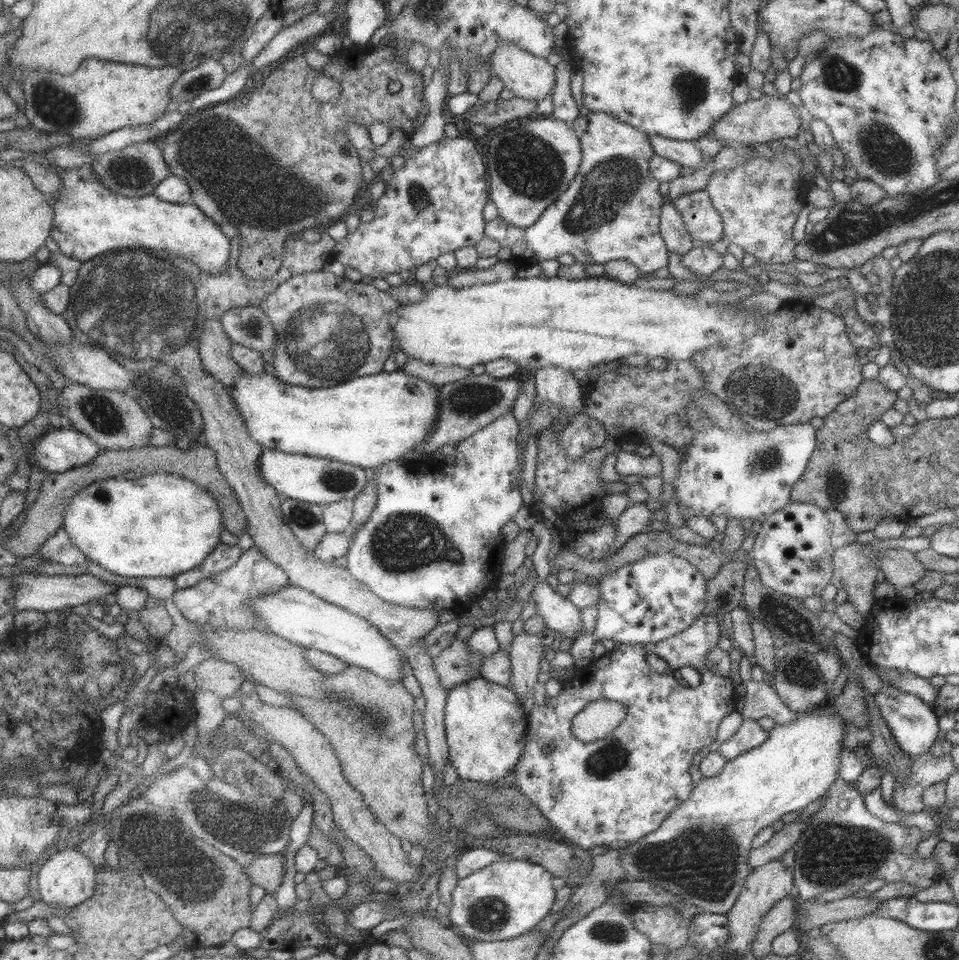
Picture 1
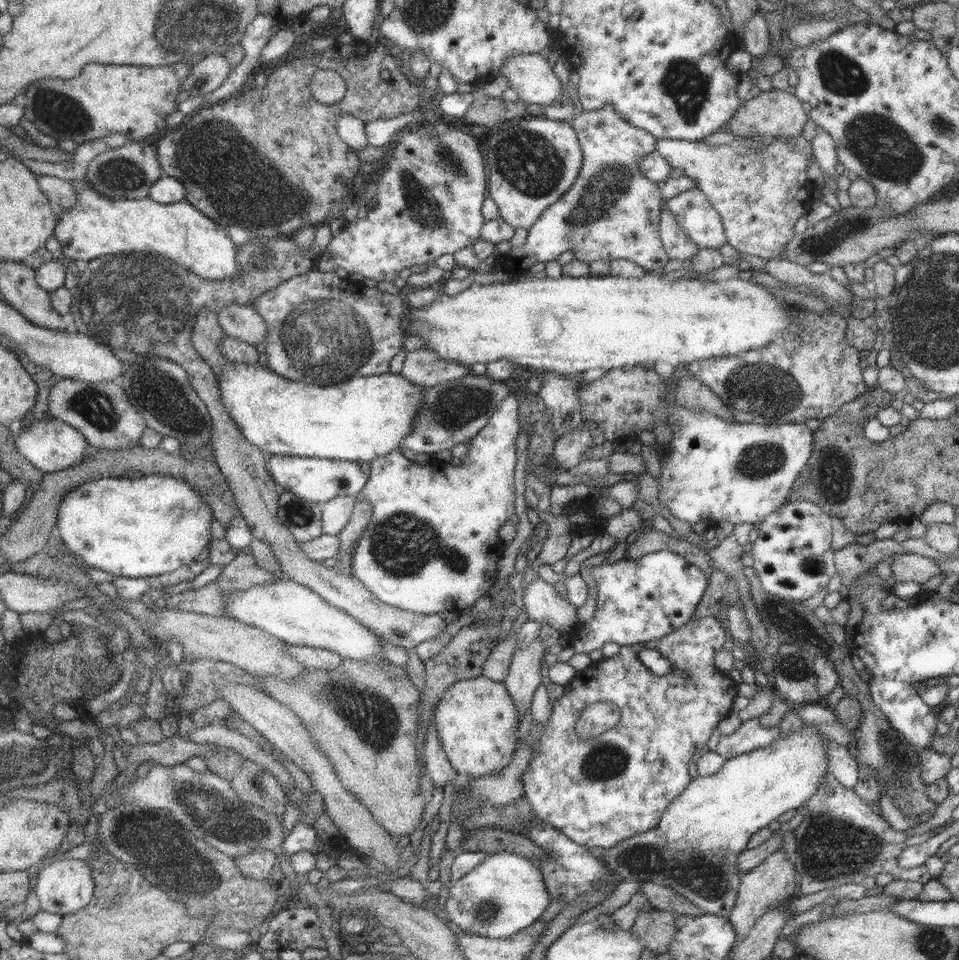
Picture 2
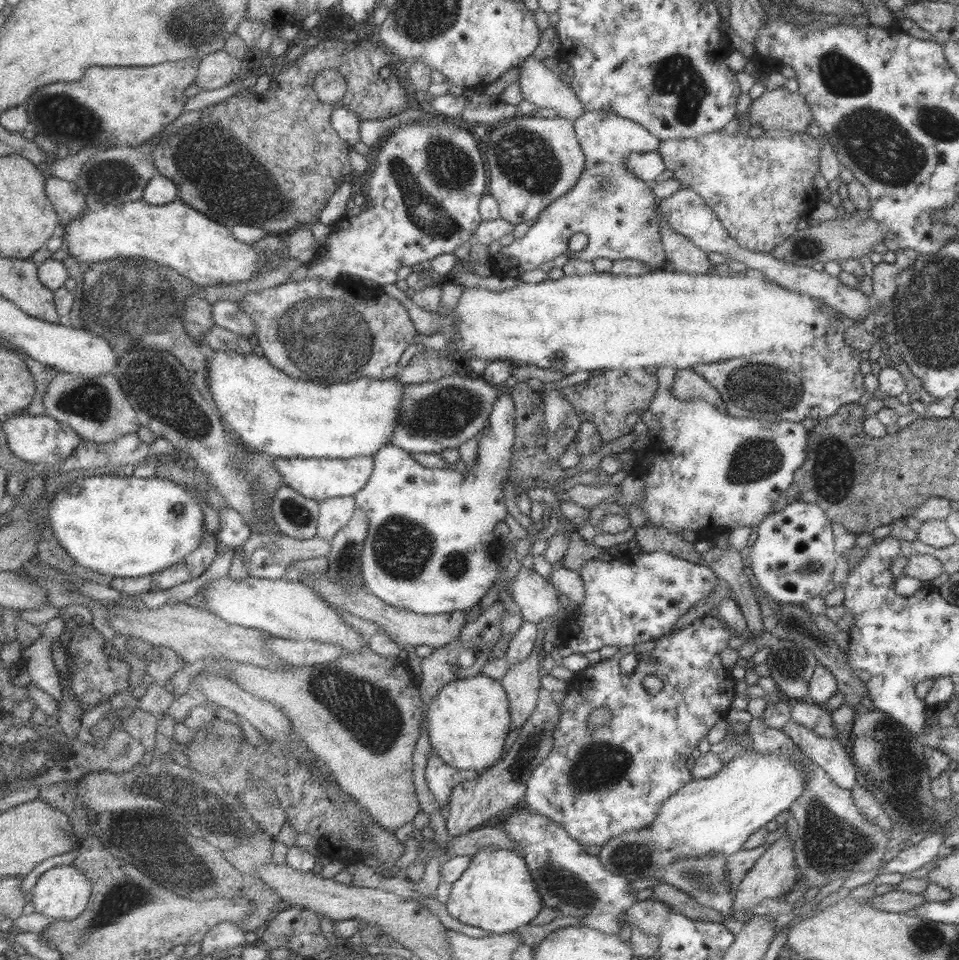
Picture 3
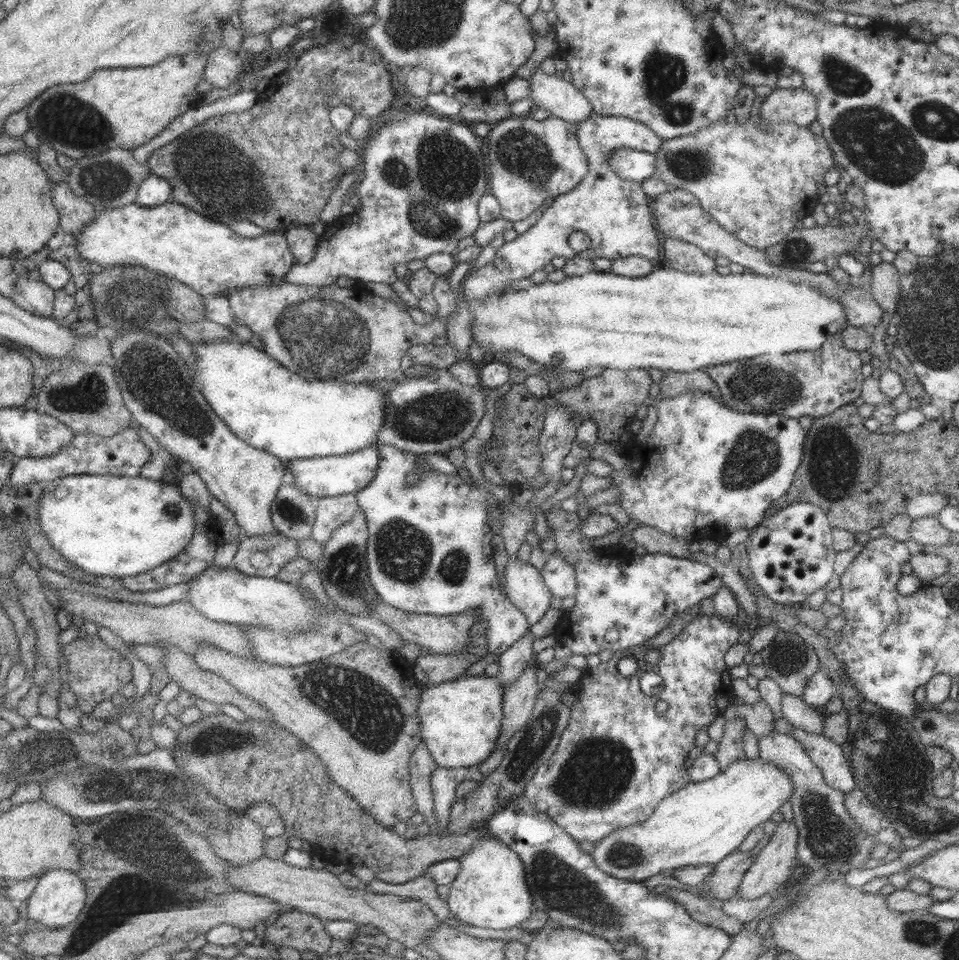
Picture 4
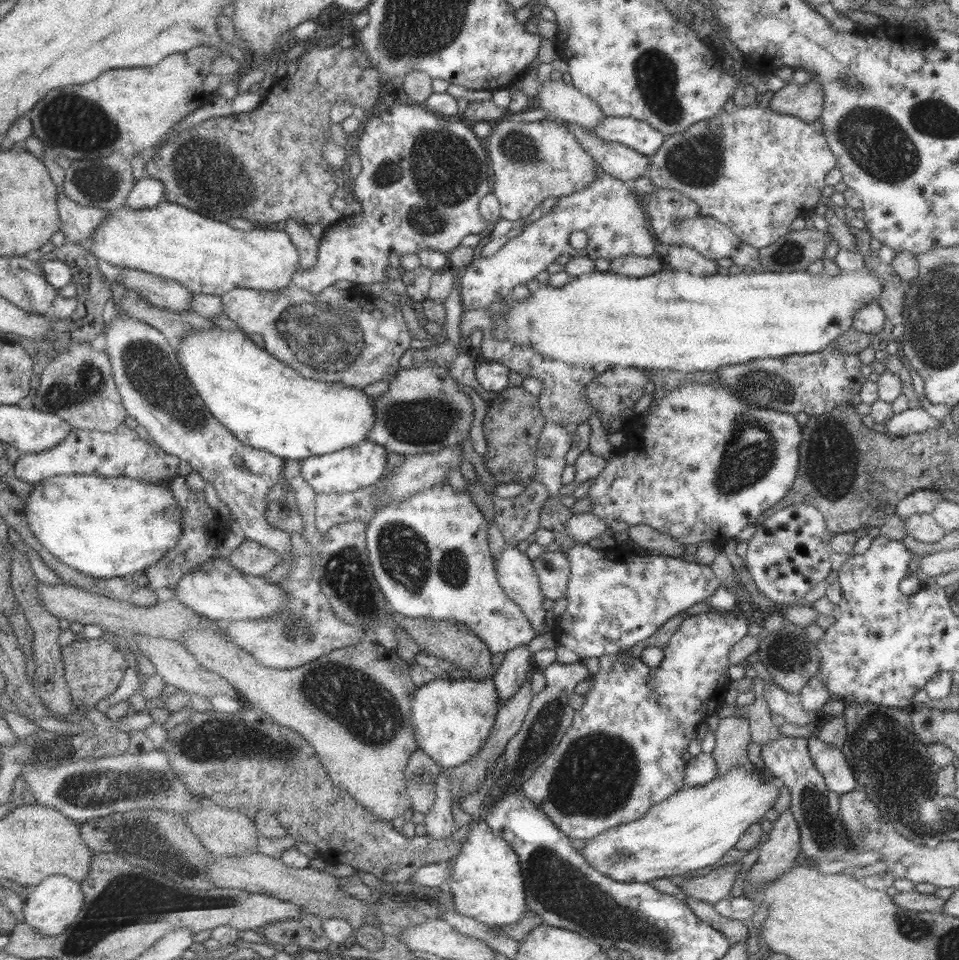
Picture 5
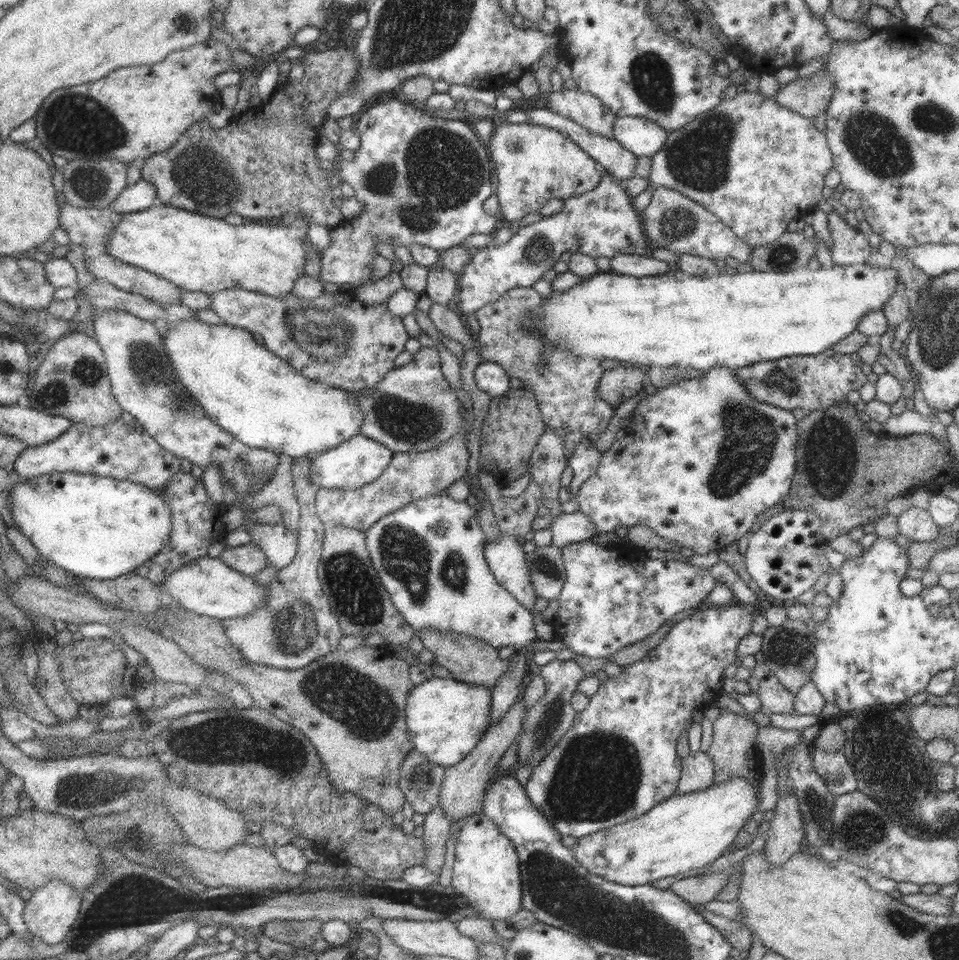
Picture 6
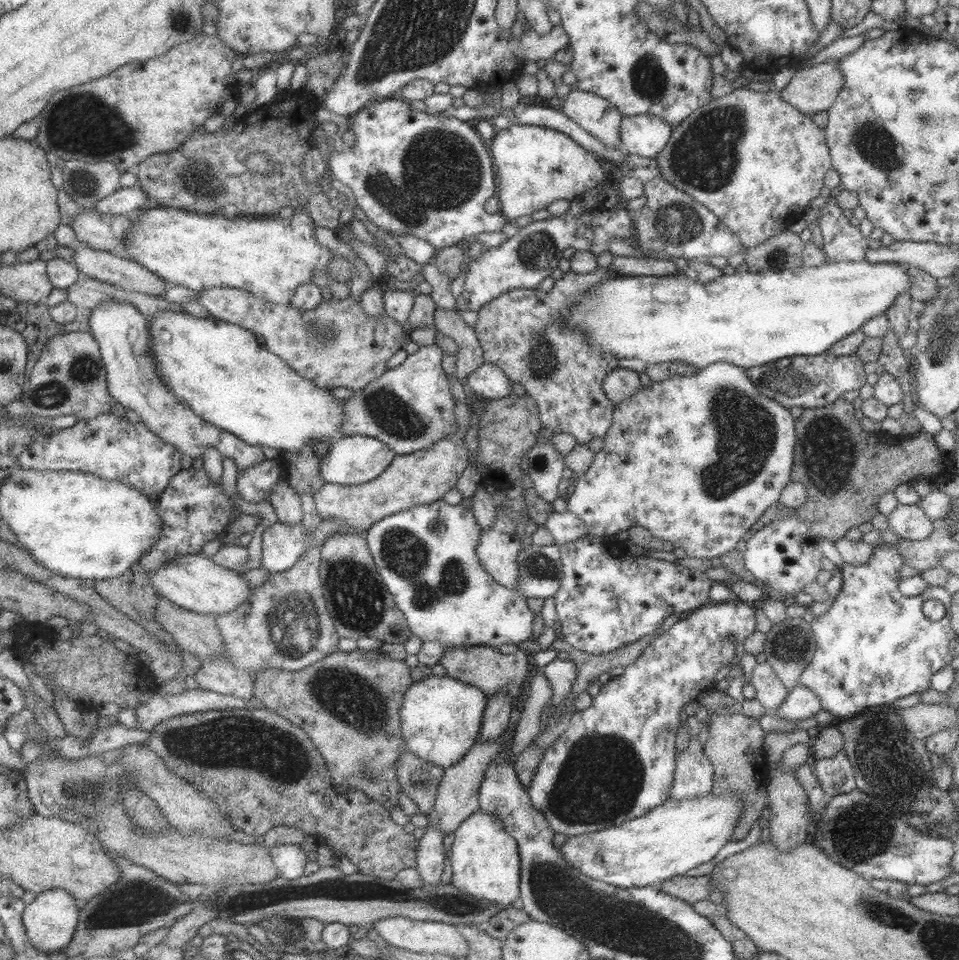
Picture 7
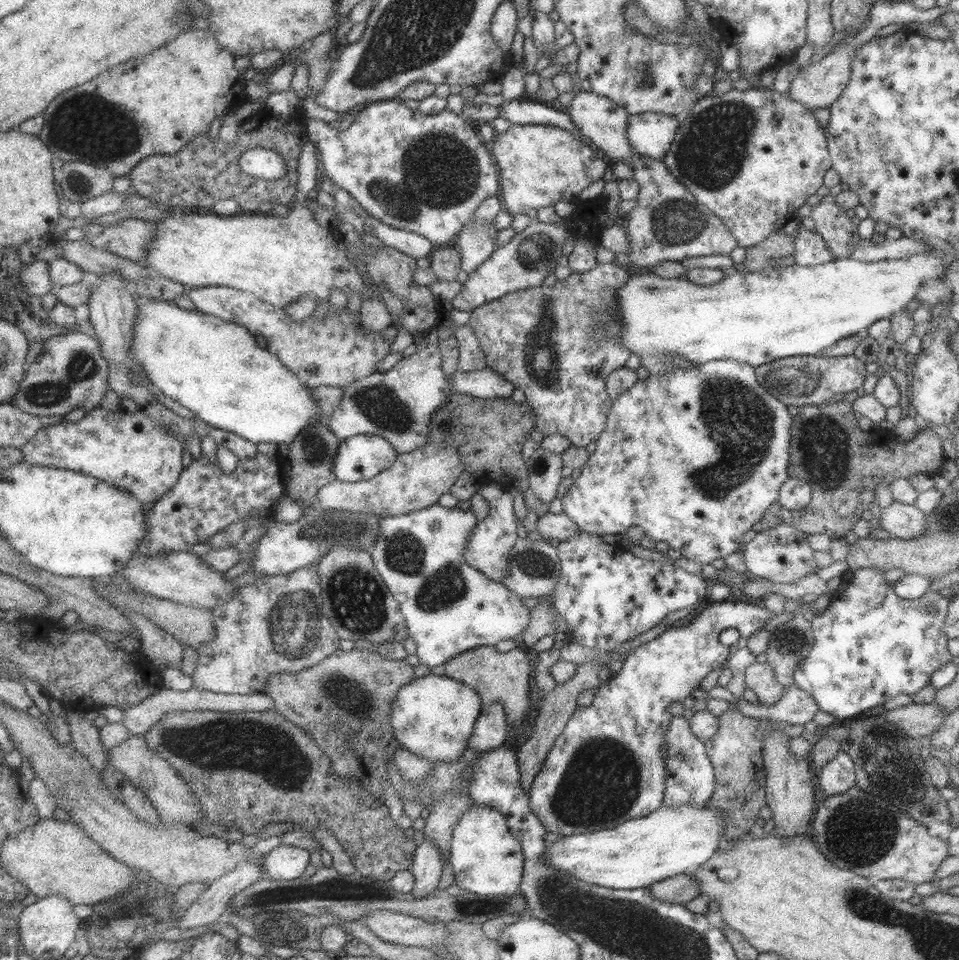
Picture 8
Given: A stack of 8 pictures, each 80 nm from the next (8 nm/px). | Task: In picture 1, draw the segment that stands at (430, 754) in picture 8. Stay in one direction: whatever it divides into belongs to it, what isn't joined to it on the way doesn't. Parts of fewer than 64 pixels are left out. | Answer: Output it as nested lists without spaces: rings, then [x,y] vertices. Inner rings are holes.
[[[475,676],[446,691],[444,731],[448,760],[460,781],[497,783],[510,777],[521,756],[526,715],[518,696],[509,687]]]

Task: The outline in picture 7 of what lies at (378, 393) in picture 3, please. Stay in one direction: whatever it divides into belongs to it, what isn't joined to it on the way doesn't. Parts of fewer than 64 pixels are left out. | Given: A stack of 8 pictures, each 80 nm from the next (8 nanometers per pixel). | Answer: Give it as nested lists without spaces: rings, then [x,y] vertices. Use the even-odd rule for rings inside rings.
[[[161,311],[148,319],[148,331],[152,342],[152,359],[156,362],[160,379],[174,392],[174,395],[186,406],[189,407],[197,416],[200,416],[209,424],[231,433],[241,439],[245,444],[255,446],[269,446],[277,451],[286,450],[287,452],[297,452],[303,445],[314,442],[314,440],[336,440],[342,434],[342,422],[344,420],[343,402],[337,402],[329,389],[316,387],[312,380],[304,379],[299,376],[290,366],[287,366],[276,354],[269,352],[265,347],[259,346],[254,334],[237,326],[223,322],[217,318],[195,318],[186,313]]]

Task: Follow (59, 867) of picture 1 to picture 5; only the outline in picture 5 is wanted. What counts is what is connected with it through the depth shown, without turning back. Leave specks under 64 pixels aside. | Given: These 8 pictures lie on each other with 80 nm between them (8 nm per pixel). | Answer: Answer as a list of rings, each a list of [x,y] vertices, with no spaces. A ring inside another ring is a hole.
[[[53,875],[33,887],[32,892],[25,900],[24,915],[26,917],[24,920],[43,934],[49,936],[62,935],[67,927],[70,927],[78,918],[84,902],[85,896],[78,880],[65,875]]]

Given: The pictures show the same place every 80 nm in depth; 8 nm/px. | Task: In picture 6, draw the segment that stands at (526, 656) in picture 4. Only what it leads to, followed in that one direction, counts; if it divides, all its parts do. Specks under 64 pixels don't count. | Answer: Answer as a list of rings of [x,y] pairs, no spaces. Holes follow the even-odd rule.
[[[515,654],[510,660],[508,669],[490,688],[490,722],[488,722],[488,726],[496,723],[496,720],[499,720],[499,717],[508,710],[510,704],[517,700],[525,667],[525,654]]]

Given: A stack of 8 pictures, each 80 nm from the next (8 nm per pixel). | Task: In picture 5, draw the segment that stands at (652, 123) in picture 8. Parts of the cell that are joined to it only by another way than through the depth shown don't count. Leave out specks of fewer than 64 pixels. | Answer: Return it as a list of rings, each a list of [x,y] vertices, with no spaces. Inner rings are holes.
[[[627,116],[603,117],[589,131],[605,142],[625,145],[648,157],[657,152],[665,138],[646,122]]]

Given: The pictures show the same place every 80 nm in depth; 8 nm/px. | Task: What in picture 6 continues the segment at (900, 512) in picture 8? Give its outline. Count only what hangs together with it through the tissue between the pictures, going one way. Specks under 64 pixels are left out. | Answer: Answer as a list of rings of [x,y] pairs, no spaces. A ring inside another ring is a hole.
[[[909,508],[896,518],[897,532],[912,542],[929,543],[937,539],[937,526],[926,510]]]

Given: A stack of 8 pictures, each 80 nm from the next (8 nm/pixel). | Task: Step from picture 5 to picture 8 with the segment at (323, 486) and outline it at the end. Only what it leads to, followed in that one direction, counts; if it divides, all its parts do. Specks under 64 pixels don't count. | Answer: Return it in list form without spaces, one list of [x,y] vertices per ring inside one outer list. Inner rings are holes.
[[[355,435],[340,439],[332,464],[332,476],[339,482],[369,480],[385,470],[398,454],[380,436]]]

